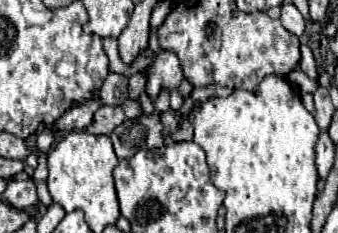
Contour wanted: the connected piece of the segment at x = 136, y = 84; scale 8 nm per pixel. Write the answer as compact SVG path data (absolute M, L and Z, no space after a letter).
M144 74L130 76L130 80L128 80L128 94L130 94L130 98L138 98L144 92L144 86L146 86L146 76Z

